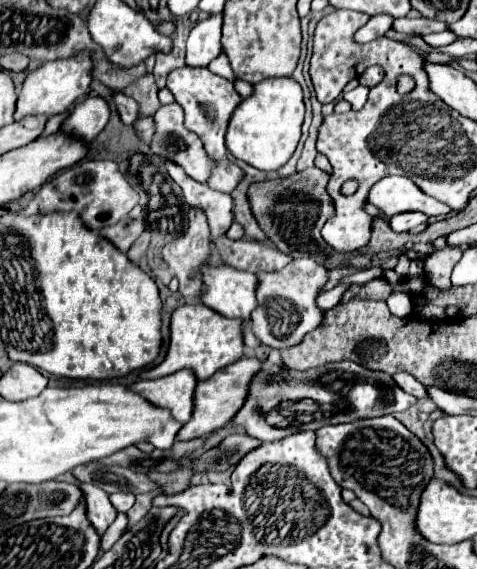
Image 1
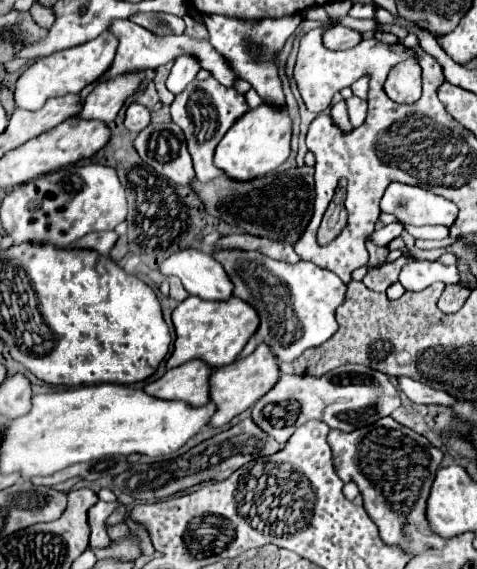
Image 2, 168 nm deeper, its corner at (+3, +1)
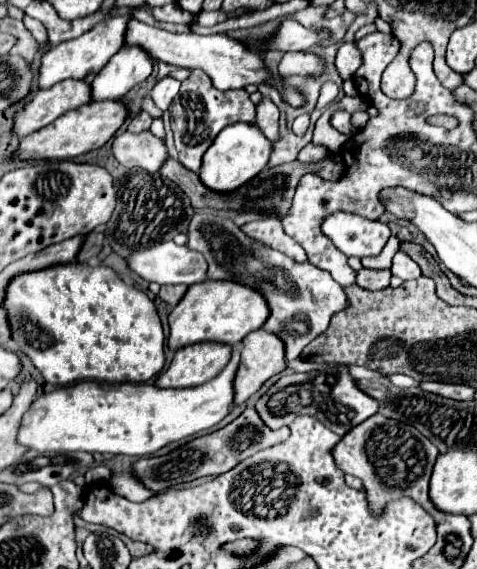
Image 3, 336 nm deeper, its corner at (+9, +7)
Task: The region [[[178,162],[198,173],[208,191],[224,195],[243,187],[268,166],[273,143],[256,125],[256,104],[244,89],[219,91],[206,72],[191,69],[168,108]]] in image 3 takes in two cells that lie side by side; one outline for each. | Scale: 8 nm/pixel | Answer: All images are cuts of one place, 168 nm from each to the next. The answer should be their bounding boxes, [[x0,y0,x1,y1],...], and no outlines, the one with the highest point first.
[[168,69,256,173],[198,124,273,195]]

